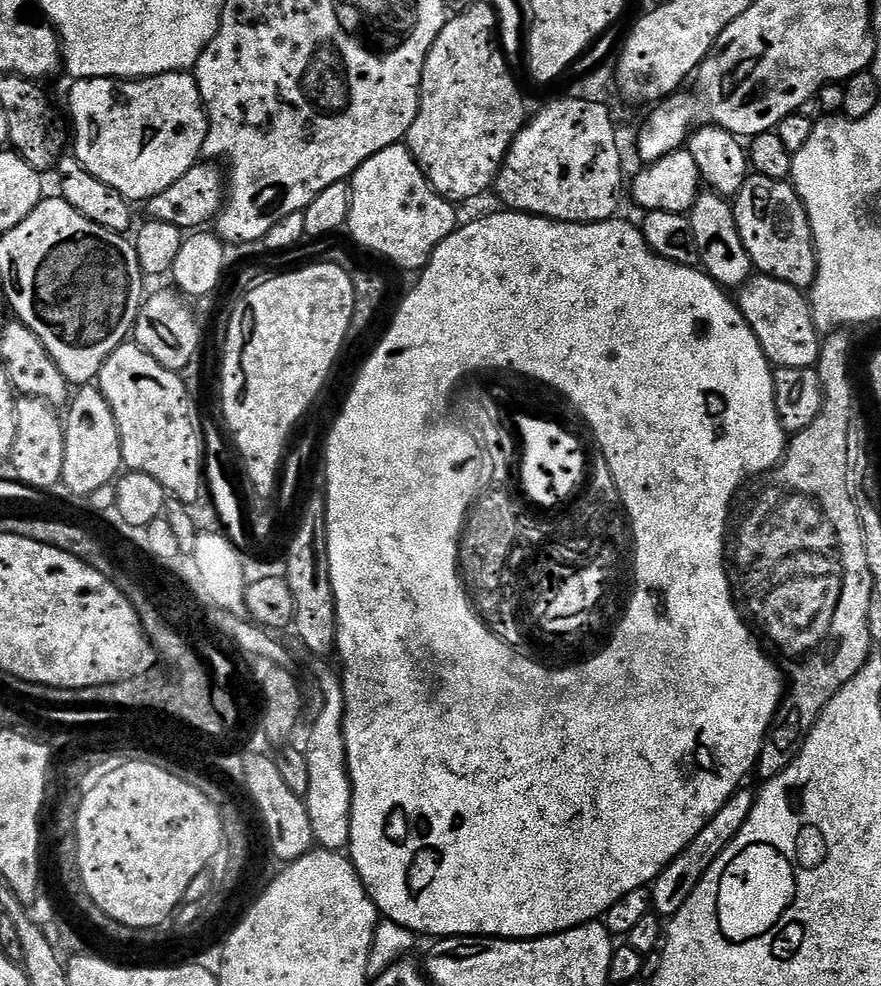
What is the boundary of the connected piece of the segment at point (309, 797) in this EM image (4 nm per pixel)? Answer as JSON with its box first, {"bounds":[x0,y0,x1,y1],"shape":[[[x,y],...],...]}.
{"bounds":[302,662,352,852],"shape":[[[324,662],[316,668],[316,680],[324,694],[324,705],[308,732],[306,755],[310,766],[310,786],[302,799],[310,814],[313,841],[323,851],[344,852],[349,847],[352,825],[352,779],[348,776],[348,759],[344,741],[344,681],[341,673],[327,668]]]}

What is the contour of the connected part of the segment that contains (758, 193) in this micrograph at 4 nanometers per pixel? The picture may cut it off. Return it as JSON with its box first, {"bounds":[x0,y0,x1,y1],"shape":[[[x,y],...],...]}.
{"bounds":[734,174,816,290],"shape":[[[755,174],[749,175],[747,182],[742,186],[742,190],[734,197],[734,207],[736,209],[736,221],[738,222],[738,234],[742,234],[742,242],[752,259],[752,267],[757,273],[765,276],[773,276],[790,286],[801,290],[811,289],[812,283],[816,281],[816,244],[812,241],[812,227],[807,210],[804,209],[804,203],[800,201],[800,195],[797,194],[795,187],[791,183],[782,180],[771,180],[765,176]]]}

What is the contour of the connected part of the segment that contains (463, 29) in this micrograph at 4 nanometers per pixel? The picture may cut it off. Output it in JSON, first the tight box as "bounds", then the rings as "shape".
{"bounds":[406,2,526,202],"shape":[[[488,2],[455,13],[426,58],[418,114],[406,143],[433,190],[449,202],[476,200],[495,185],[500,165],[526,123],[524,96],[511,71],[498,43],[496,12]]]}

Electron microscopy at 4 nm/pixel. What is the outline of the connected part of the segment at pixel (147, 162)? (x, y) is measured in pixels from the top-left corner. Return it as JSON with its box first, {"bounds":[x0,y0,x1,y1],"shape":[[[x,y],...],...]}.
{"bounds":[68,71,208,202],"shape":[[[191,71],[145,76],[142,80],[90,78],[78,80],[68,92],[72,132],[76,135],[74,155],[87,172],[122,194],[129,202],[147,202],[162,194],[201,159],[208,133],[208,116]]]}

